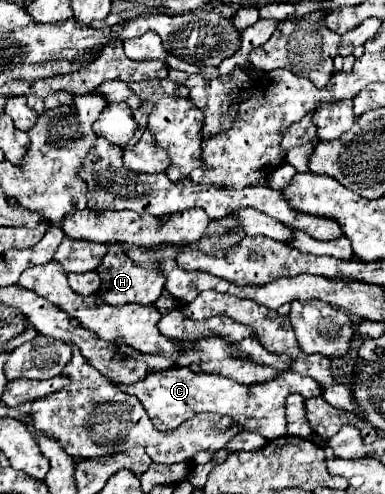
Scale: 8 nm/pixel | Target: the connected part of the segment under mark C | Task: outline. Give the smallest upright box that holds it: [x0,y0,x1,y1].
[118,368,322,440]

